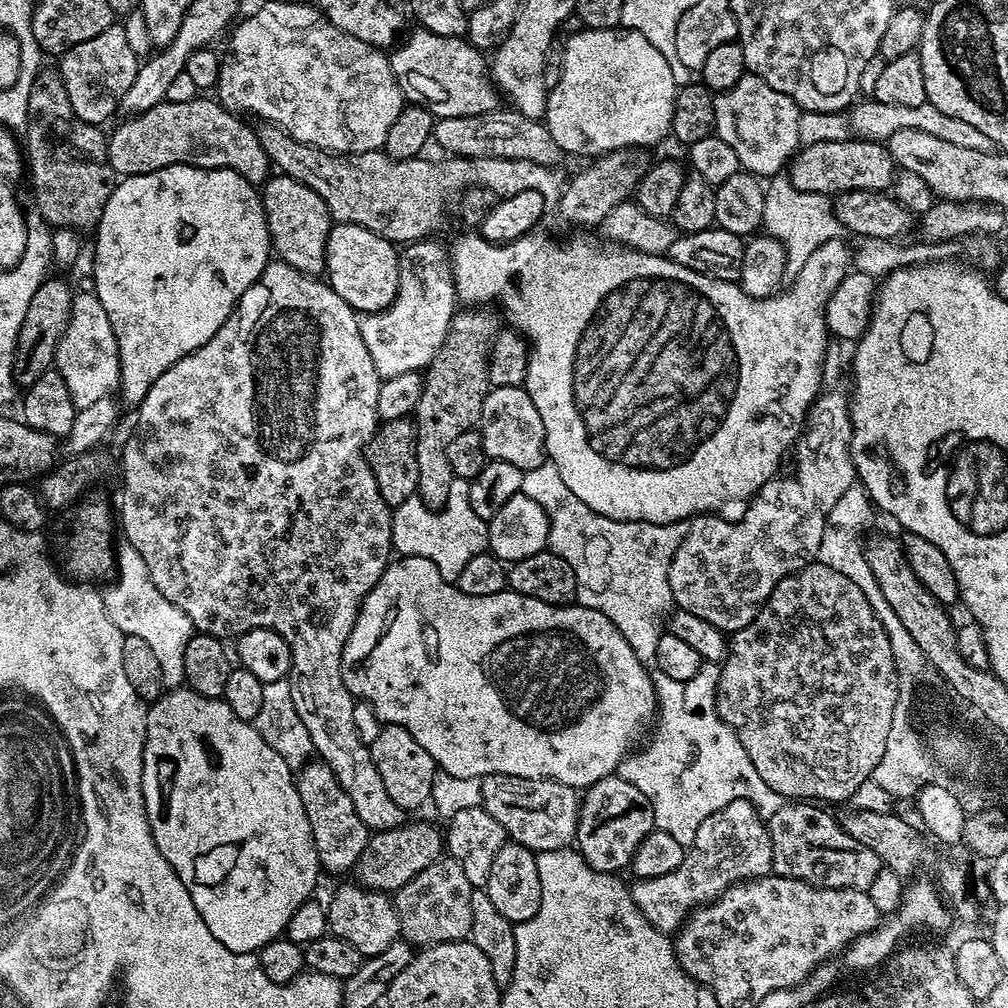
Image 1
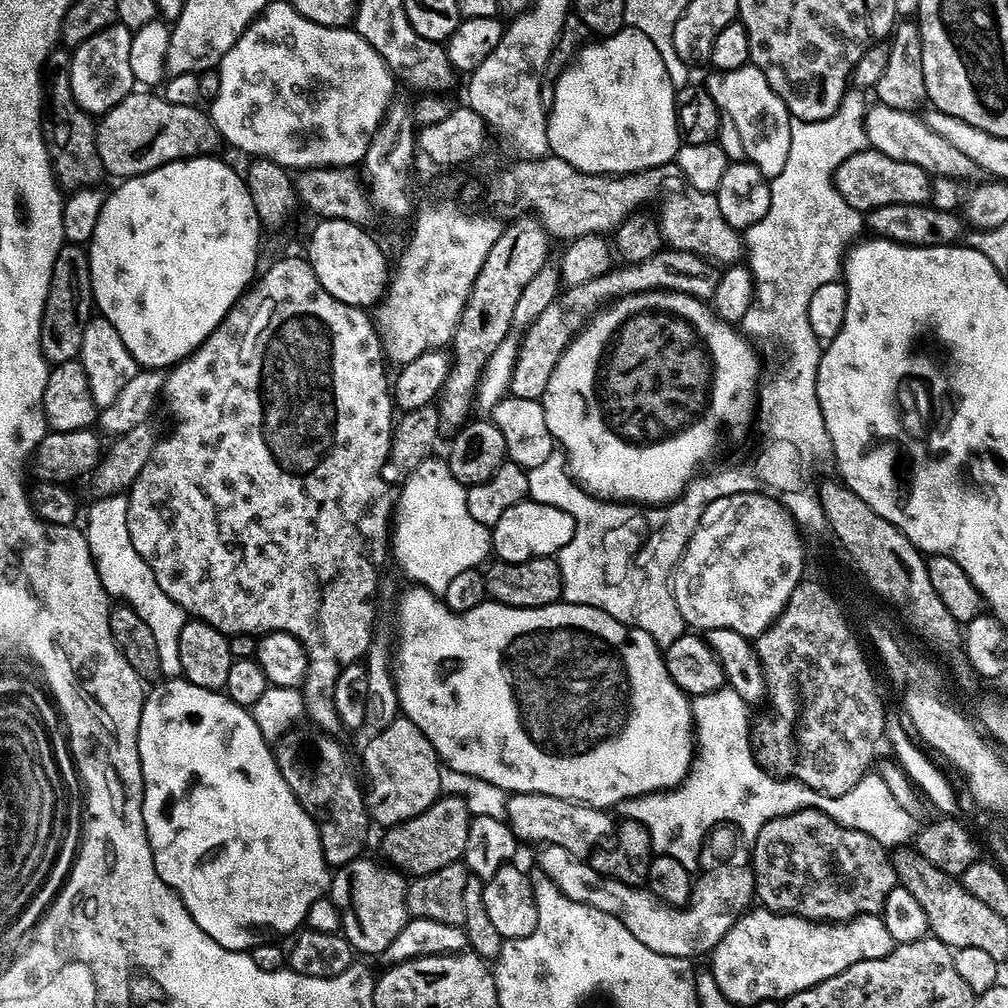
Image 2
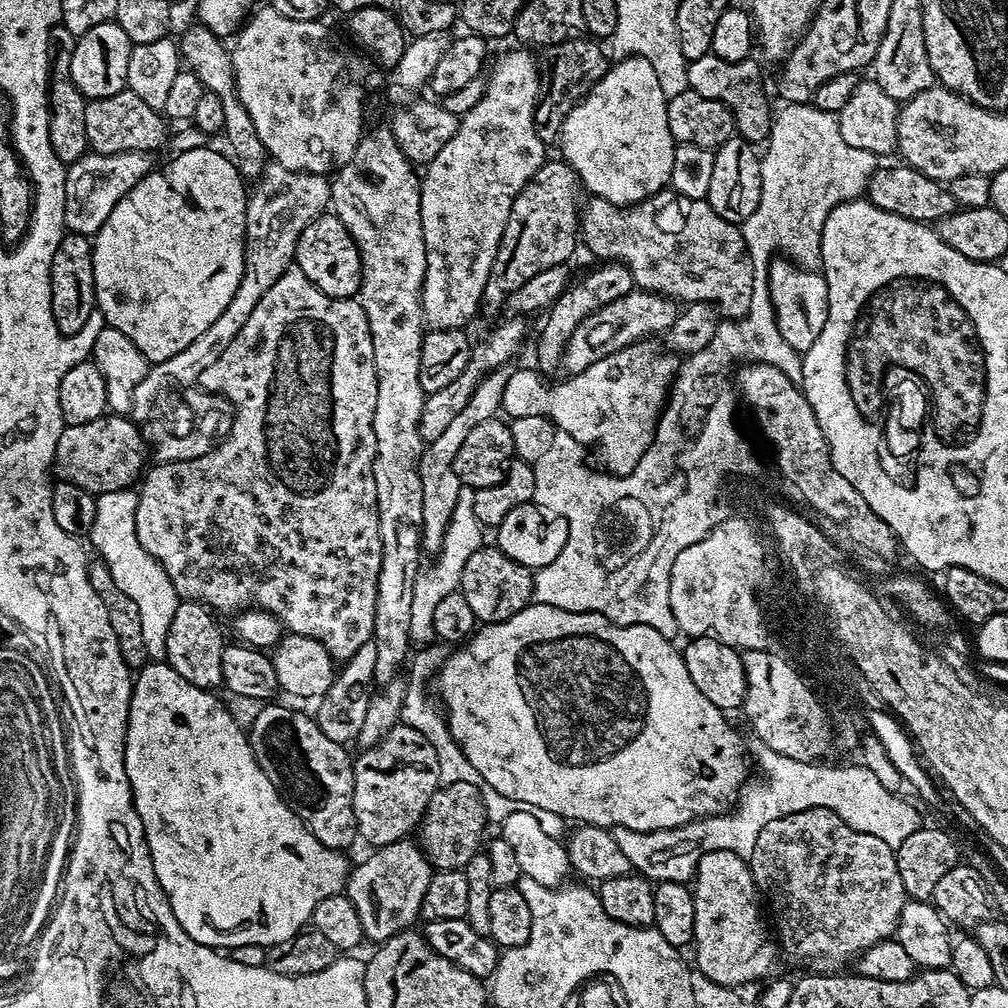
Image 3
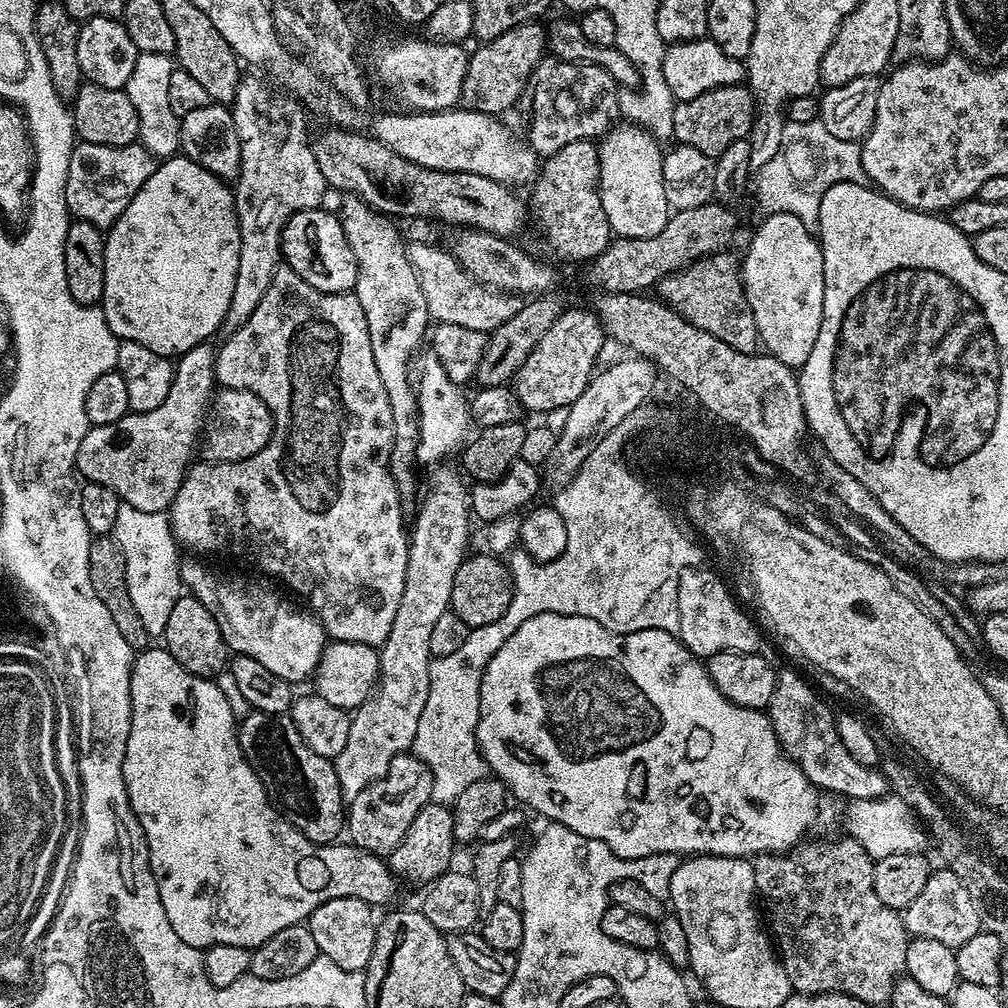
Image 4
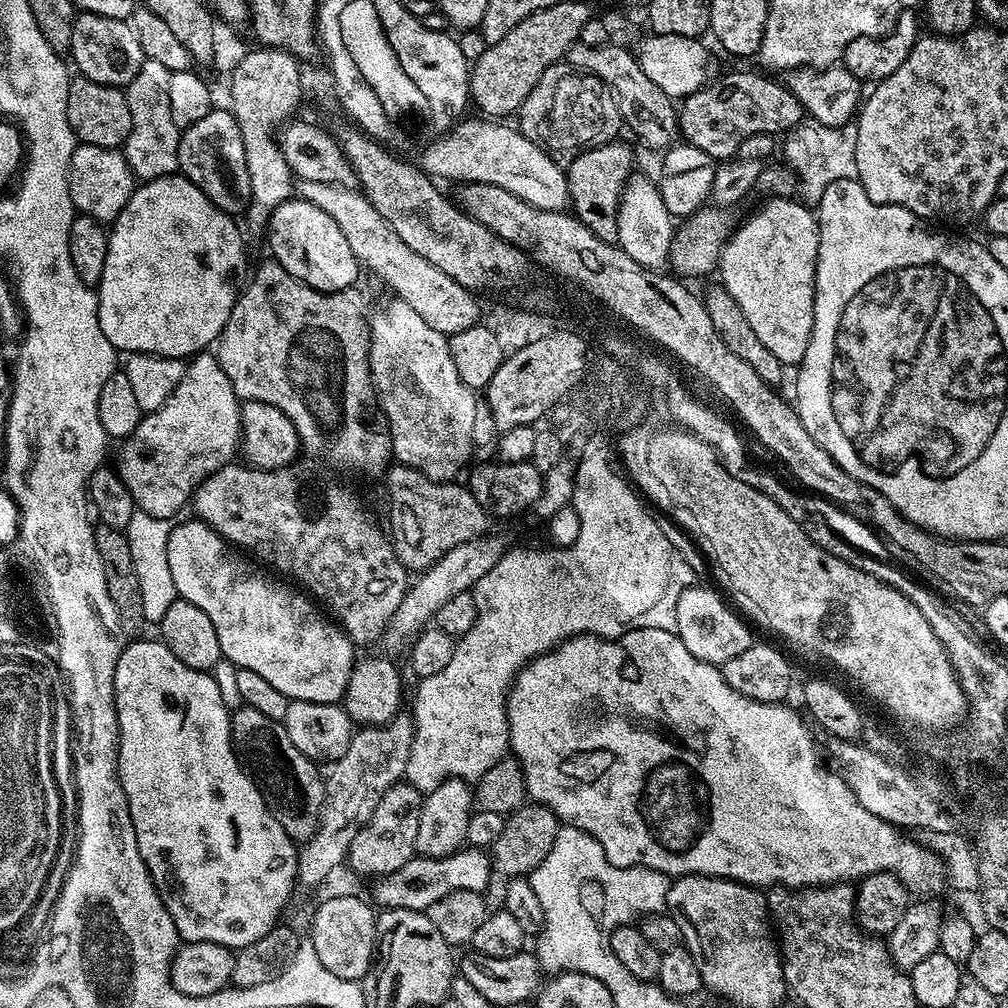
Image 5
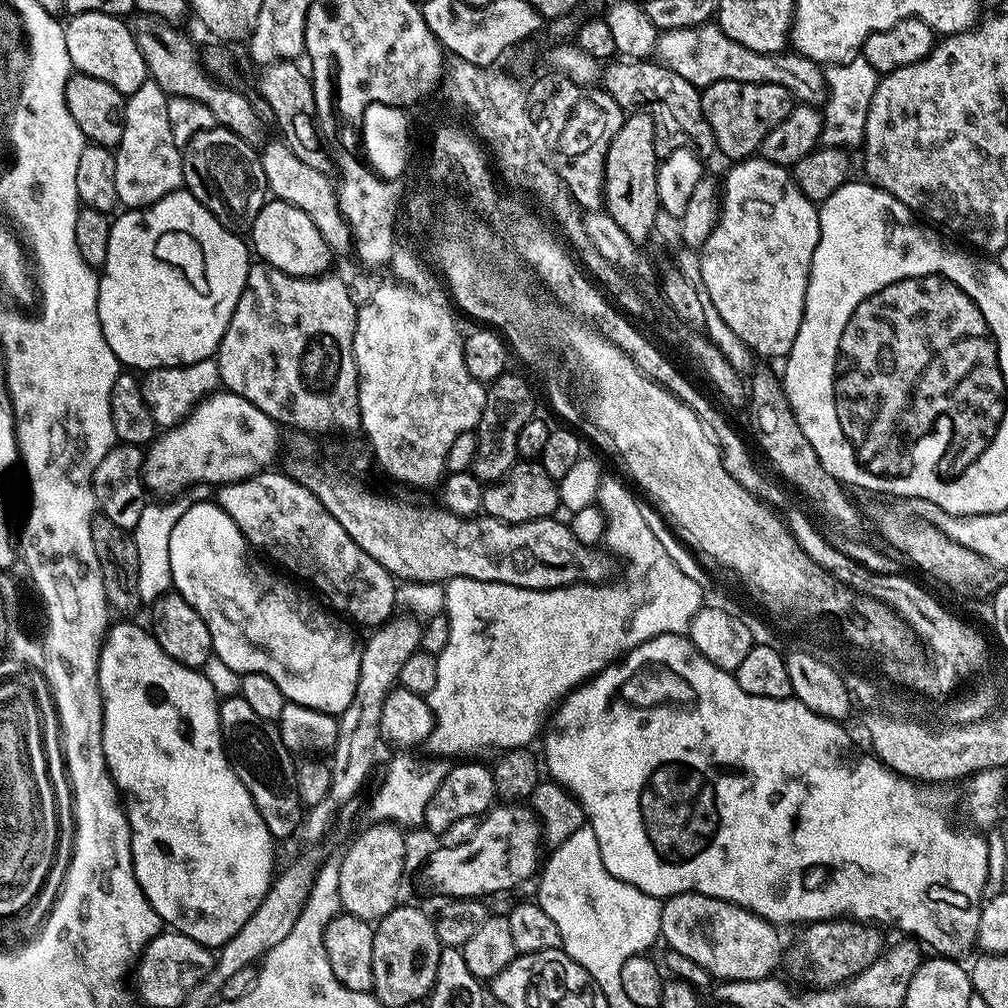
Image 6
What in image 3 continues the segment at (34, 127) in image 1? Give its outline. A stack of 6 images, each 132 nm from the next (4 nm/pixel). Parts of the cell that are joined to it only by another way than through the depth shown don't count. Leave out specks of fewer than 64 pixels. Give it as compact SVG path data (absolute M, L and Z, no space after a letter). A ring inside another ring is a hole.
M62 26L50 30L50 79L48 81L48 123L50 124L50 148L64 165L70 165L78 158L88 155L86 138L86 98L70 79L70 58L74 58L77 37Z

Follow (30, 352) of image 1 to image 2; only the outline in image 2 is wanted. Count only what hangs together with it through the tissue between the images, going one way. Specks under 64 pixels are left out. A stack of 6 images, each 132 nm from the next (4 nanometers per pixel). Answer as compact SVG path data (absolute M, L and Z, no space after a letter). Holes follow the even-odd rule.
M67 242L54 258L54 270L48 283L48 297L44 300L44 317L40 323L40 346L49 365L61 364L79 357L82 330L94 312L92 283L88 269L88 253L79 244ZM76 284L76 292L72 287Z

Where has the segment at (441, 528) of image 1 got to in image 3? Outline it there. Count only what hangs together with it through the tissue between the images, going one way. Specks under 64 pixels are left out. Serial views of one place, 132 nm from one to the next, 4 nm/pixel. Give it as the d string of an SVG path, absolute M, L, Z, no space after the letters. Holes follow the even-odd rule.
M462 486L458 498L458 505L452 515L450 526L443 538L438 555L429 567L423 567L418 578L415 579L413 605L410 606L410 636L413 647L427 647L436 640L434 630L435 607L446 598L447 594L457 591L460 587L462 569L466 566L466 561L473 553L483 547L484 534L483 525L480 525L473 512L474 490L470 487Z

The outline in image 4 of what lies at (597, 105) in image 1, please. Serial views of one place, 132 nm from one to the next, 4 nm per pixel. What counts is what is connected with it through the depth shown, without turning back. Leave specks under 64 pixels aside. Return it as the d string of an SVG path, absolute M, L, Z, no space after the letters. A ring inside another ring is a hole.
M622 124L613 127L606 135L605 138L599 143L600 150L600 197L602 198L602 210L606 210L606 218L608 225L612 227L613 233L617 237L625 236L626 238L650 238L657 236L658 233L666 226L670 215L668 207L668 199L666 198L666 186L662 186L662 162L664 161L664 152L659 148L659 141L652 136L647 129L632 124Z

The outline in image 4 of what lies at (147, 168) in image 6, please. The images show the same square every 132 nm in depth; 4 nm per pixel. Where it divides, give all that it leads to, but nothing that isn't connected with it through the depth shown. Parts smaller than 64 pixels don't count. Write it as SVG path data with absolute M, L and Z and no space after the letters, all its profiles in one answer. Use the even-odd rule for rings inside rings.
M140 52L134 62L134 74L130 74L126 91L130 102L134 102L134 110L138 110L138 143L145 148L149 156L157 159L169 159L181 151L180 123L181 117L170 110L170 74L174 60L166 53Z

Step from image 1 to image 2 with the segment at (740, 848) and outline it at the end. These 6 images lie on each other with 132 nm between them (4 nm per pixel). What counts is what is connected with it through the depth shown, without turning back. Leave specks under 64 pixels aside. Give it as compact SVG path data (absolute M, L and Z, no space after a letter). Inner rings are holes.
M735 835L711 837L707 845L707 855L716 860L728 859L725 864L712 864L699 873L692 885L692 897L686 906L673 906L657 898L647 887L633 886L618 882L614 878L602 875L594 870L587 859L572 856L562 846L545 844L536 856L539 871L544 872L574 902L582 902L586 906L594 906L594 910L602 910L614 918L618 918L642 942L642 946L650 946L654 954L666 954L674 958L692 960L696 956L707 957L718 946L718 942L730 930L733 918L741 915L745 907L744 900L752 900L756 883L751 863L736 856Z

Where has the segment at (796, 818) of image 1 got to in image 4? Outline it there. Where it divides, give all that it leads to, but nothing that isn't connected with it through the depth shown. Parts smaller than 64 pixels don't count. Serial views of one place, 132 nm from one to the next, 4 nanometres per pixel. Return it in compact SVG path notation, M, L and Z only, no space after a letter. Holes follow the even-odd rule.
M843 839L837 844L801 842L787 854L770 852L755 857L752 869L756 891L759 899L768 903L766 920L779 959L792 983L793 993L817 996L841 992L869 1006L887 1005L897 980L905 975L910 937L903 915L897 909L886 906L874 892L874 859L858 841Z

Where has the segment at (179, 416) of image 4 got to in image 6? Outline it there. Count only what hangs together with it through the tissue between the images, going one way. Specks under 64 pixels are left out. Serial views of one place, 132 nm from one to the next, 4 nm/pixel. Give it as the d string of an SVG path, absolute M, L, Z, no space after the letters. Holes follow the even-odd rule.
M219 391L211 392L193 408L181 424L175 424L172 428L163 429L151 444L147 445L144 453L144 486L149 493L156 498L175 498L183 493L191 484L210 484L219 486L238 482L242 478L261 475L272 463L280 452L281 425L267 416L262 410L258 410L256 404L250 404L246 398L223 394Z

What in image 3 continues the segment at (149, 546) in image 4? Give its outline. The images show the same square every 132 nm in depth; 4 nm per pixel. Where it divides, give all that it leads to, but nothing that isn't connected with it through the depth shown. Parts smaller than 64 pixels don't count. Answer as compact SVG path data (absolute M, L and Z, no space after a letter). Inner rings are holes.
M123 488L117 492L101 492L96 496L96 513L90 541L96 547L95 555L110 566L114 582L122 589L122 594L138 602L138 614L142 614L142 634L146 634L146 650L153 657L163 657L166 650L166 632L174 619L174 610L181 599L177 596L166 570L138 542L136 529L136 511L138 495L135 491Z

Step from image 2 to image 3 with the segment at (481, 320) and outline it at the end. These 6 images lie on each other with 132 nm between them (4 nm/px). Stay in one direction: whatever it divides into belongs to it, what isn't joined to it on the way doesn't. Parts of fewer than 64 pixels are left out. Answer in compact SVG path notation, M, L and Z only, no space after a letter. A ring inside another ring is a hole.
M563 158L545 159L543 166L528 179L526 186L522 186L514 198L506 230L502 230L498 254L486 282L482 301L485 309L503 309L508 297L526 282L530 282L534 274L542 274L542 270L550 270L550 266L571 261L571 256L576 252L576 244L578 248L582 207L580 192L580 179Z

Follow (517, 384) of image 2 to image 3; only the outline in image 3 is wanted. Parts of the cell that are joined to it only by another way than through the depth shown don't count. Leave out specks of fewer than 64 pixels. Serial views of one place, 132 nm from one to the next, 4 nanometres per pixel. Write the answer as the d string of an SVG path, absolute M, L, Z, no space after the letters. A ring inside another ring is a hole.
M633 290L622 298L602 306L599 312L590 314L574 330L574 334L568 340L564 350L563 367L569 373L581 372L594 362L598 362L603 356L617 352L636 343L637 340L653 337L656 332L667 333L678 315L677 301L660 296L657 292Z

